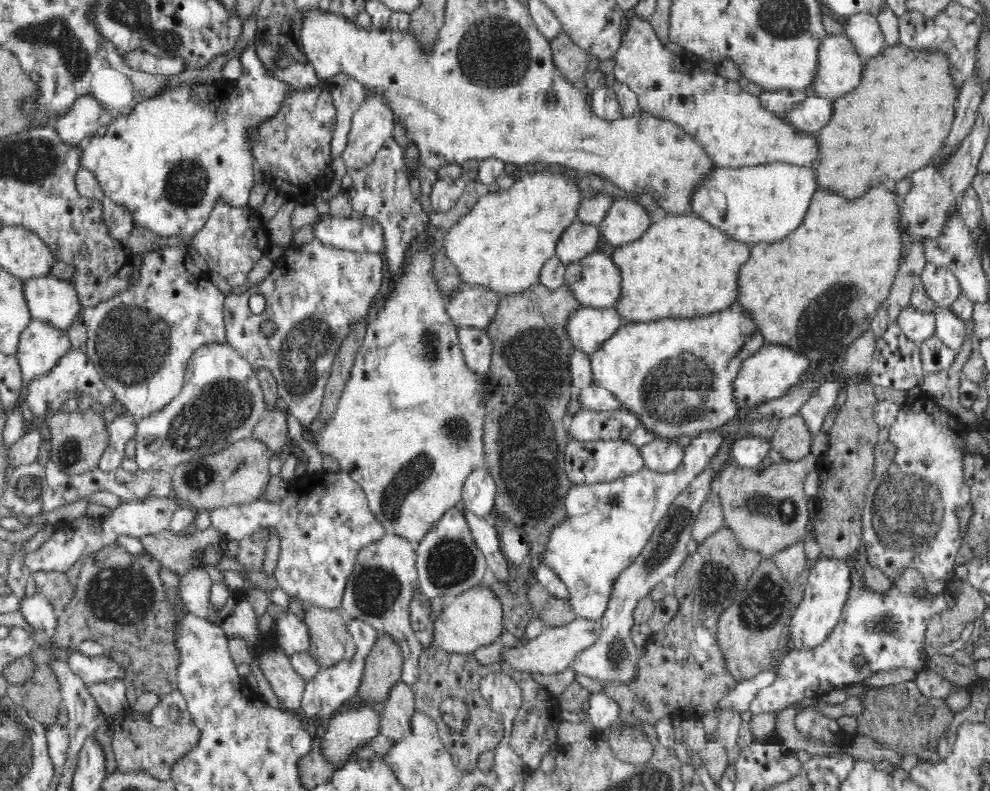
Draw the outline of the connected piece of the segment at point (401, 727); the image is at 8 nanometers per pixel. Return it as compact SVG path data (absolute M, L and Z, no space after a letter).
M400 682L391 693L391 698L384 704L384 712L378 715L378 734L388 738L394 745L402 738L414 734L413 721L415 718L414 697L410 688Z

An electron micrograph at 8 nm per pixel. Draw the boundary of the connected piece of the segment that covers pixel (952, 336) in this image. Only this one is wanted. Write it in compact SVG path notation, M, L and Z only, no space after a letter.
M949 309L936 310L936 313L935 336L943 342L946 348L957 353L970 336L969 324L958 319Z

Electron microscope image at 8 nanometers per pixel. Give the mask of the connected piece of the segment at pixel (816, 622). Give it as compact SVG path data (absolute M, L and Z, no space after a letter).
M818 558L810 564L807 585L802 602L798 604L794 616L791 616L789 631L794 635L793 647L808 646L809 648L822 644L822 639L838 624L846 602L853 588L852 568L848 566L848 558L827 559Z

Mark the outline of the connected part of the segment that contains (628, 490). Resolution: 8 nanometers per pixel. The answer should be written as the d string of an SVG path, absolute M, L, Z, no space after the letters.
M720 428L701 430L688 446L684 462L671 473L661 473L651 468L644 467L638 472L619 476L616 480L597 482L588 485L574 485L570 490L570 496L566 502L566 510L568 518L566 522L557 526L552 535L547 540L547 550L541 555L541 559L546 559L554 571L564 584L567 586L567 599L573 606L574 612L579 618L602 621L608 604L610 604L610 596L614 590L614 582L620 578L620 574L624 570L628 570L634 560L642 554L647 542L652 538L656 528L666 516L674 499L688 486L688 483L696 476L706 461L714 456L716 450L722 444L722 434Z

